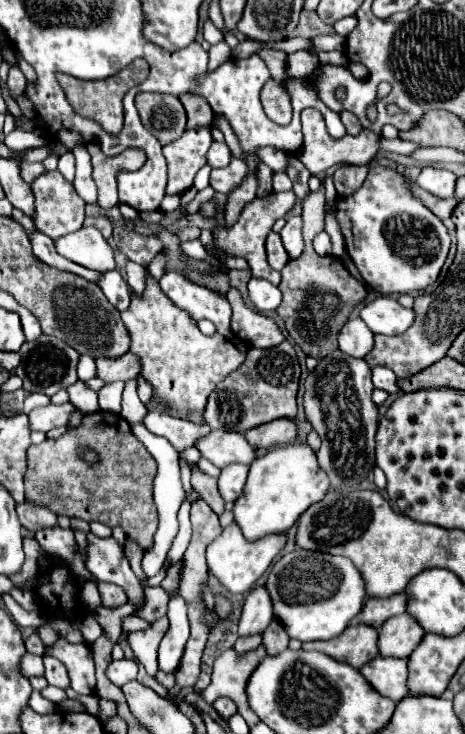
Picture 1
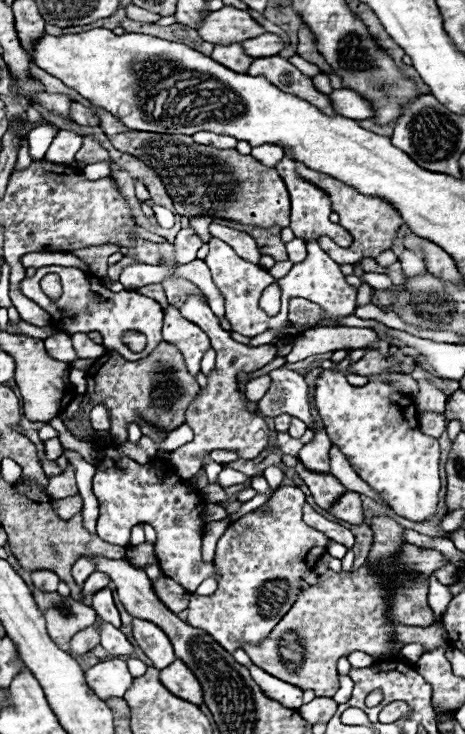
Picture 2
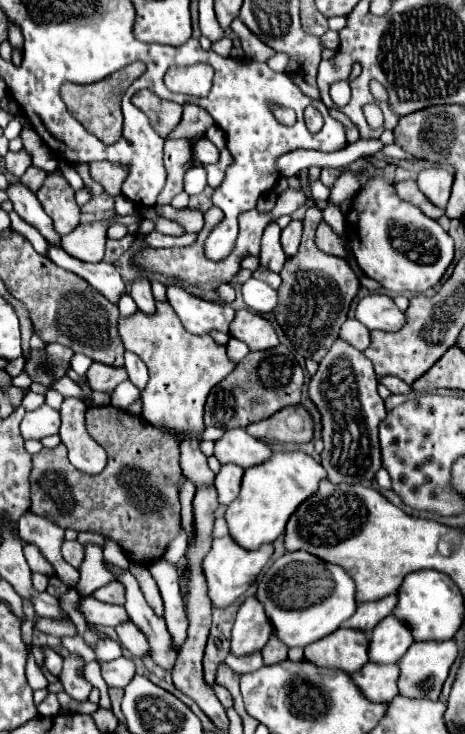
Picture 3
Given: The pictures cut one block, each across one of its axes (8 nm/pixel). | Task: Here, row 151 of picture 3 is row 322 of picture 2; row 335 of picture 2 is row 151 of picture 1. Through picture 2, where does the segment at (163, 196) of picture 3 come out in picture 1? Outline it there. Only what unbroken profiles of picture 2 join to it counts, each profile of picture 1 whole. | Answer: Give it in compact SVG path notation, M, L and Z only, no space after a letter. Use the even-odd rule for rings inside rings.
M194 128L164 146L164 156L168 162L168 196L182 194L192 186L194 174L206 164L206 152L212 142L210 128Z

